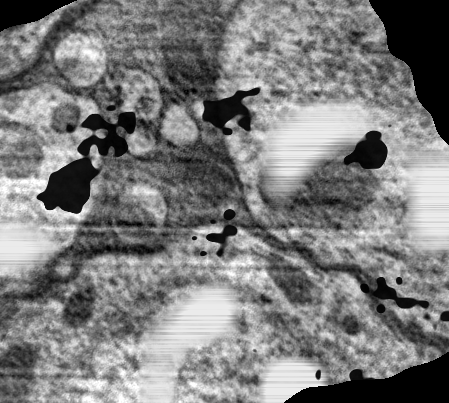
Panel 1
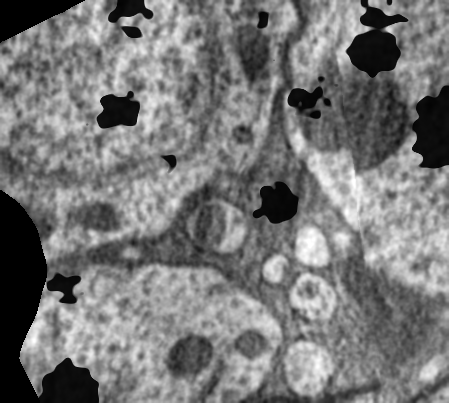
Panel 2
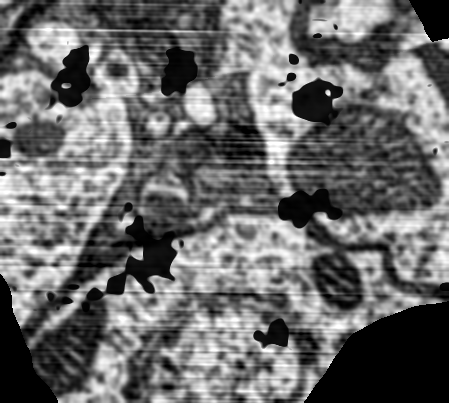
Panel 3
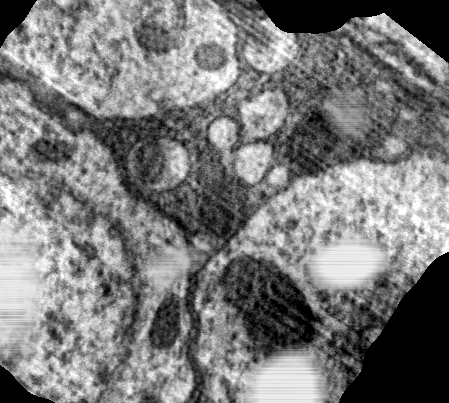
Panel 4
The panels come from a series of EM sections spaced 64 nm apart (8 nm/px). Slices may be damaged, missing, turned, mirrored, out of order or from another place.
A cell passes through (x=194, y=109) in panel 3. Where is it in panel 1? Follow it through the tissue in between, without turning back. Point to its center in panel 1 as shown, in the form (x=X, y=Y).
(x=176, y=126)

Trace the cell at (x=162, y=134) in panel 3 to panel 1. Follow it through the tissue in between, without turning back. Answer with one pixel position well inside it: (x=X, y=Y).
(x=138, y=141)

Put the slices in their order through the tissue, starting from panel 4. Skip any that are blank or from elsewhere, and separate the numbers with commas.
4, 1, 2, 3

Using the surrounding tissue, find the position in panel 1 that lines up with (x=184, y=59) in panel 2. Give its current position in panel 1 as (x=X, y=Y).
(x=253, y=343)

